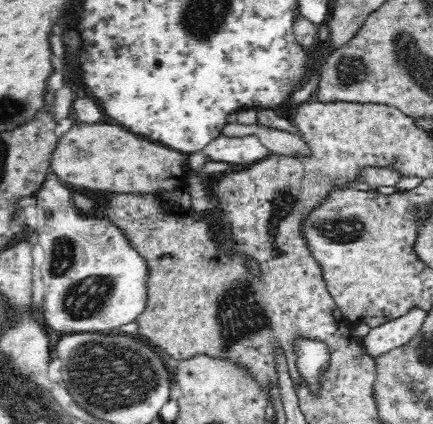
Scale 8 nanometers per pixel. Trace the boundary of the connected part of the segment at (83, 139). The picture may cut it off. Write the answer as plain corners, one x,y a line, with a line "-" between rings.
106,120
99,123
76,121
57,139
54,149
50,152
49,168
66,184
82,186
88,190
107,190
114,195
157,194
160,190
181,186
186,182
187,176
182,168
182,160
185,157
187,154
145,139
112,121

